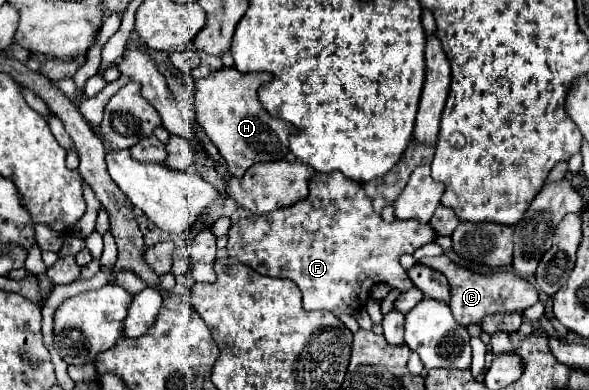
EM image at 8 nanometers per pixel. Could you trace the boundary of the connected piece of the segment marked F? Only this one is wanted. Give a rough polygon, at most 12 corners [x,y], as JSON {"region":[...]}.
{"region":[[313,176],[309,196],[237,208],[227,252],[293,280],[305,310],[353,314],[429,222],[375,214],[361,184]]}

